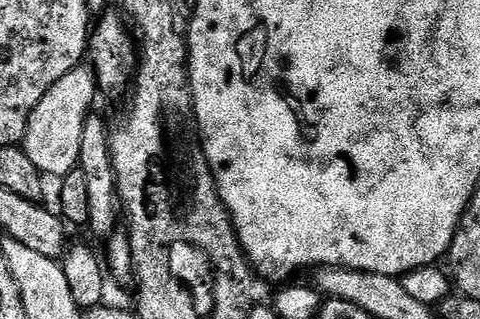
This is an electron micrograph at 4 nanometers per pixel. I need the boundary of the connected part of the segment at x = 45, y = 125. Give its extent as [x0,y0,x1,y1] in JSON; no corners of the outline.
[23,66,99,178]

